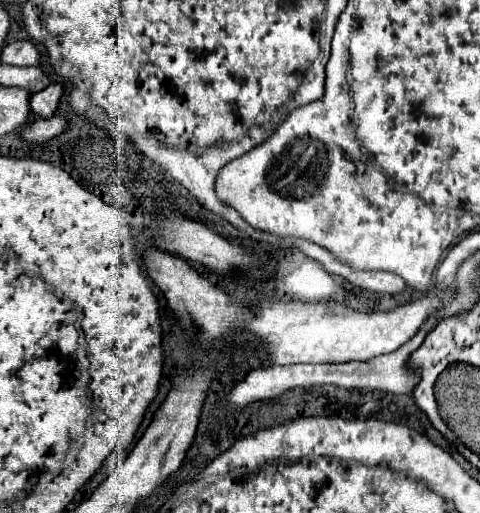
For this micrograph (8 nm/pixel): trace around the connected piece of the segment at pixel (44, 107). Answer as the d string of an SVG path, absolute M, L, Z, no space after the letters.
M52 83L48 85L44 91L38 91L30 97L30 107L32 113L40 115L40 117L52 117L56 113L56 107L62 99L64 93L64 85L62 83Z

